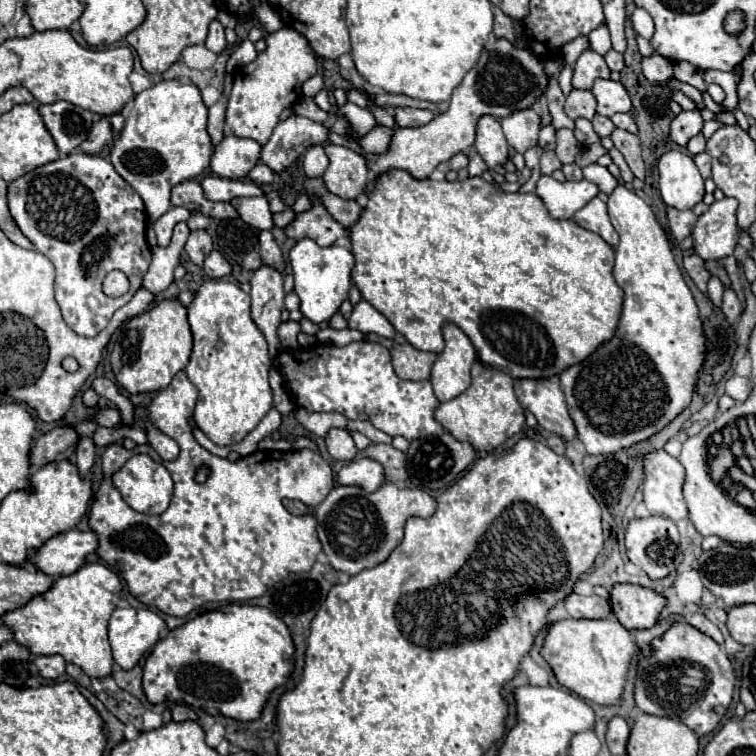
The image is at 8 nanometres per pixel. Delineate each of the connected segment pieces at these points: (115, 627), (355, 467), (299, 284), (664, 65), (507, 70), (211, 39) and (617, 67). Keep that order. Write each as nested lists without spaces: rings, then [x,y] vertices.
[[[116,607],[109,619],[109,643],[115,665],[131,671],[135,663],[157,643],[159,631],[163,629],[163,619],[149,607]]]
[[[353,459],[339,471],[339,483],[363,487],[367,493],[377,491],[383,485],[383,467],[375,459]]]
[[[301,239],[289,253],[293,279],[295,279],[295,293],[301,301],[299,309],[303,317],[307,317],[311,323],[327,323],[341,307],[341,303],[347,299],[349,287],[351,287],[351,269],[353,269],[353,253],[349,249],[331,245],[331,247],[319,247],[313,239]]]
[[[652,55],[651,57],[644,57],[642,59],[643,75],[647,77],[649,83],[667,89],[667,81],[673,77],[673,65],[661,57],[661,55]]]
[[[489,37],[477,65],[463,77],[461,85],[453,91],[447,111],[439,113],[431,123],[423,127],[397,129],[391,139],[391,147],[385,155],[369,155],[357,143],[347,141],[344,136],[334,133],[326,123],[323,125],[329,130],[331,143],[351,147],[361,155],[365,155],[369,169],[373,169],[377,175],[387,169],[405,169],[417,179],[427,179],[439,163],[449,161],[453,155],[473,145],[475,127],[483,115],[505,119],[515,111],[531,109],[541,99],[545,89],[547,89],[547,73],[543,59],[539,59],[527,47],[517,47],[507,39]]]
[[[211,21],[209,25],[209,35],[205,41],[205,47],[213,53],[221,53],[225,49],[225,35],[223,35],[223,25],[219,21]]]
[[[613,49],[607,51],[605,61],[607,61],[607,65],[609,65],[611,71],[621,71],[623,69],[623,55],[617,53],[617,51],[613,51]]]

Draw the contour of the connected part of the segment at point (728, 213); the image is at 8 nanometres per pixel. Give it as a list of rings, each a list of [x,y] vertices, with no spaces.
[[[723,197],[709,205],[709,209],[699,217],[691,237],[695,241],[695,253],[705,261],[717,261],[733,255],[737,247],[737,201]]]

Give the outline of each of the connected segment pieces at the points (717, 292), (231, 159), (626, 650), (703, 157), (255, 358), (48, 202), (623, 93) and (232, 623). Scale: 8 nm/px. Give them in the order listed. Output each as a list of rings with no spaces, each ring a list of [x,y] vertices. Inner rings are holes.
[[[713,277],[713,279],[709,281],[709,295],[711,295],[709,299],[713,301],[715,307],[721,307],[721,305],[723,305],[723,291],[725,291],[725,289],[723,289],[721,281],[719,281],[717,277]]]
[[[227,135],[211,155],[211,171],[219,177],[241,179],[259,161],[261,145],[255,139]]]
[[[561,619],[549,625],[541,655],[551,665],[559,685],[587,701],[617,705],[623,693],[627,665],[637,651],[633,635],[617,619]]]
[[[699,153],[699,155],[695,155],[693,157],[693,161],[695,161],[695,165],[699,167],[699,173],[701,173],[701,177],[703,179],[707,179],[707,177],[711,177],[711,157],[709,157],[709,153]]]
[[[205,281],[187,311],[193,331],[193,353],[185,373],[199,391],[193,411],[195,425],[215,445],[237,443],[273,407],[269,387],[271,359],[265,337],[251,319],[249,295],[231,281]]]
[[[69,153],[11,181],[7,205],[21,233],[55,265],[55,299],[65,323],[83,337],[101,333],[111,315],[131,301],[151,263],[139,193],[99,155]],[[113,269],[123,271],[131,281],[129,291],[117,299],[101,291],[103,277]]]
[[[597,79],[593,85],[593,95],[597,99],[597,113],[611,117],[615,113],[629,113],[631,99],[621,81]]]
[[[227,605],[201,613],[185,625],[171,629],[149,653],[143,665],[143,691],[149,703],[177,701],[199,707],[209,715],[225,715],[237,721],[253,721],[261,715],[267,695],[283,685],[293,669],[293,641],[287,625],[265,607]]]

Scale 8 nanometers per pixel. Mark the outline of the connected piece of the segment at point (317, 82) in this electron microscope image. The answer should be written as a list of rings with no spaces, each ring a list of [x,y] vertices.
[[[313,75],[311,79],[307,79],[307,83],[303,83],[303,95],[305,97],[315,97],[321,89],[323,89],[323,79],[319,75]]]

